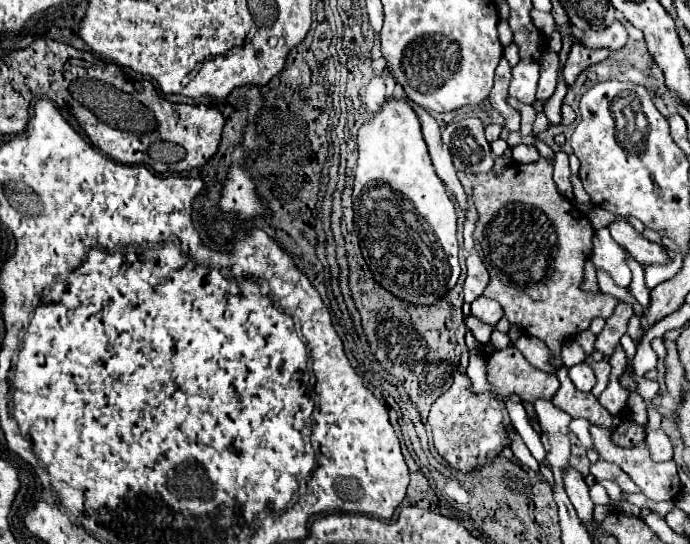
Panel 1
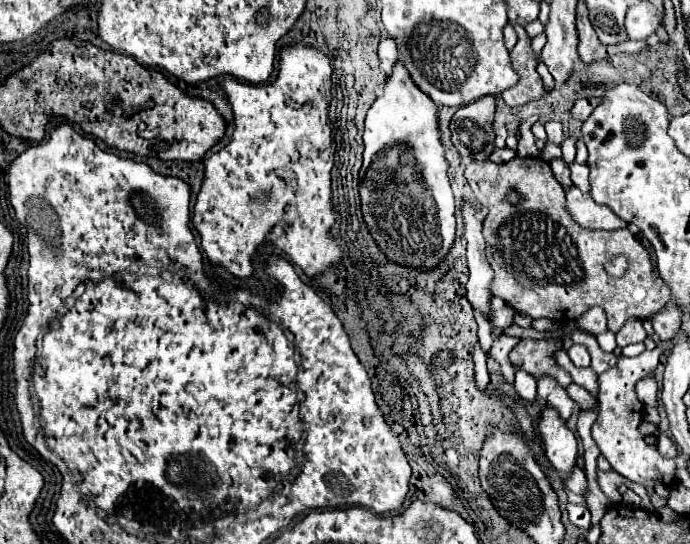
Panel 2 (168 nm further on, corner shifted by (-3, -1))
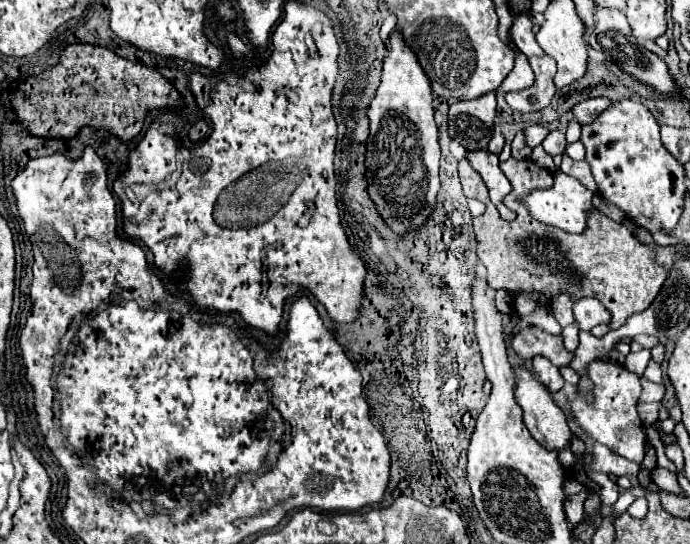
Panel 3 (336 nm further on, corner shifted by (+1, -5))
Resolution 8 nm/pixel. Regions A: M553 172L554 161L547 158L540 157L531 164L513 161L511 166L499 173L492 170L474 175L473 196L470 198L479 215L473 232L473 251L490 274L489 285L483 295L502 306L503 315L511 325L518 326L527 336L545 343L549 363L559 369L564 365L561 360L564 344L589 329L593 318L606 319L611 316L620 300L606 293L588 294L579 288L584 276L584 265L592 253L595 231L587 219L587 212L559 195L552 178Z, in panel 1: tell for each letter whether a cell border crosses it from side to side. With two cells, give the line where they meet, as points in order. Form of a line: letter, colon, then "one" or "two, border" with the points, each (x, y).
A: one

